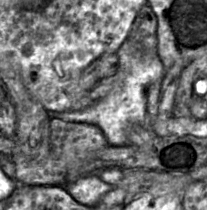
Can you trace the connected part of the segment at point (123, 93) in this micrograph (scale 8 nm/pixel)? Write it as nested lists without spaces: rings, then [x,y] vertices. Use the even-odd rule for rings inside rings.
[[[127,38],[117,51],[119,65],[115,76],[117,83],[102,99],[93,103],[86,109],[79,111],[66,111],[50,113],[52,117],[65,122],[87,123],[100,127],[110,146],[122,147],[128,144],[127,128],[138,122],[148,126],[147,88],[155,82],[161,81],[165,69],[157,52],[147,50],[141,43]]]

